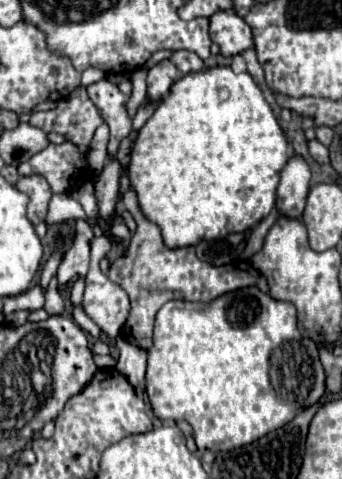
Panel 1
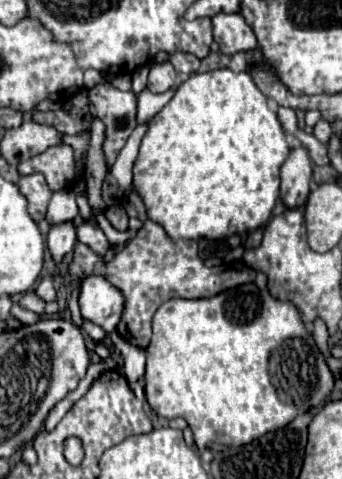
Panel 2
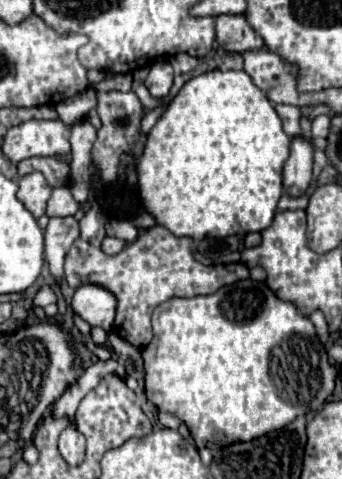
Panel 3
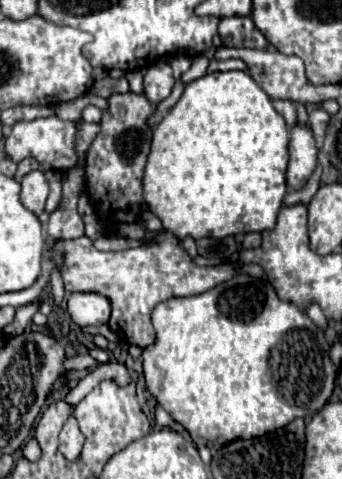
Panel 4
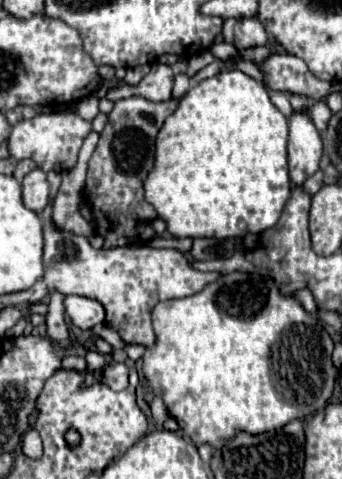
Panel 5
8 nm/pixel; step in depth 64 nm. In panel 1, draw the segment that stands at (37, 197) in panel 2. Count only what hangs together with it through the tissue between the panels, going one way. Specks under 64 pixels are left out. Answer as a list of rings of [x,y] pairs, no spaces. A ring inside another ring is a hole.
[[[22,176],[16,184],[16,188],[24,194],[28,194],[30,204],[28,204],[28,218],[32,224],[40,224],[46,218],[48,212],[48,202],[52,198],[52,190],[48,182],[42,176]]]

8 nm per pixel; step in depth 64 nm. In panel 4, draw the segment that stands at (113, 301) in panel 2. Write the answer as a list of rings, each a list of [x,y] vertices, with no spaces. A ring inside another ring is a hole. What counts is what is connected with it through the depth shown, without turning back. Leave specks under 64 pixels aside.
[[[70,294],[68,314],[78,326],[100,326],[110,318],[110,304],[104,296],[98,294]]]

